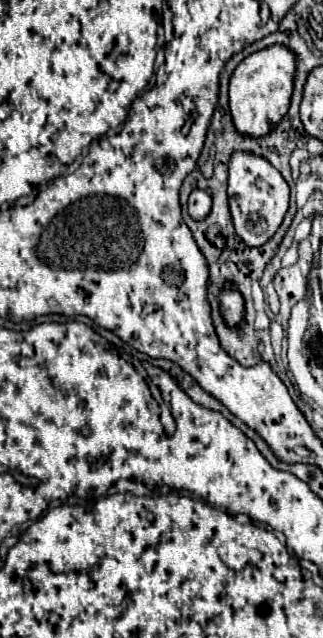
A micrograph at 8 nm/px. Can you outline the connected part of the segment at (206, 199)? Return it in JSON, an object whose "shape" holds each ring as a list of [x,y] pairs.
{"shape":[[[194,189],[190,199],[188,199],[188,213],[192,219],[204,219],[204,215],[208,215],[212,207],[212,199],[206,191],[202,189]]]}

